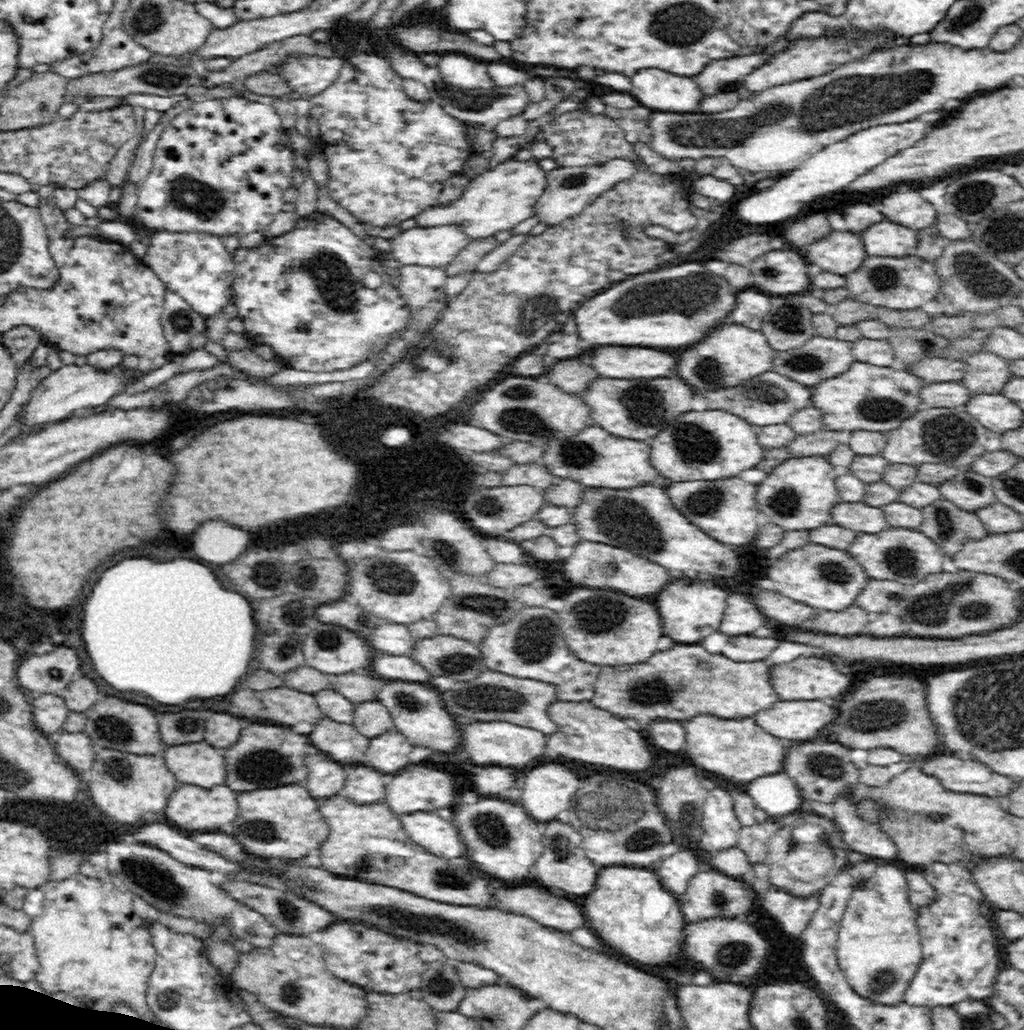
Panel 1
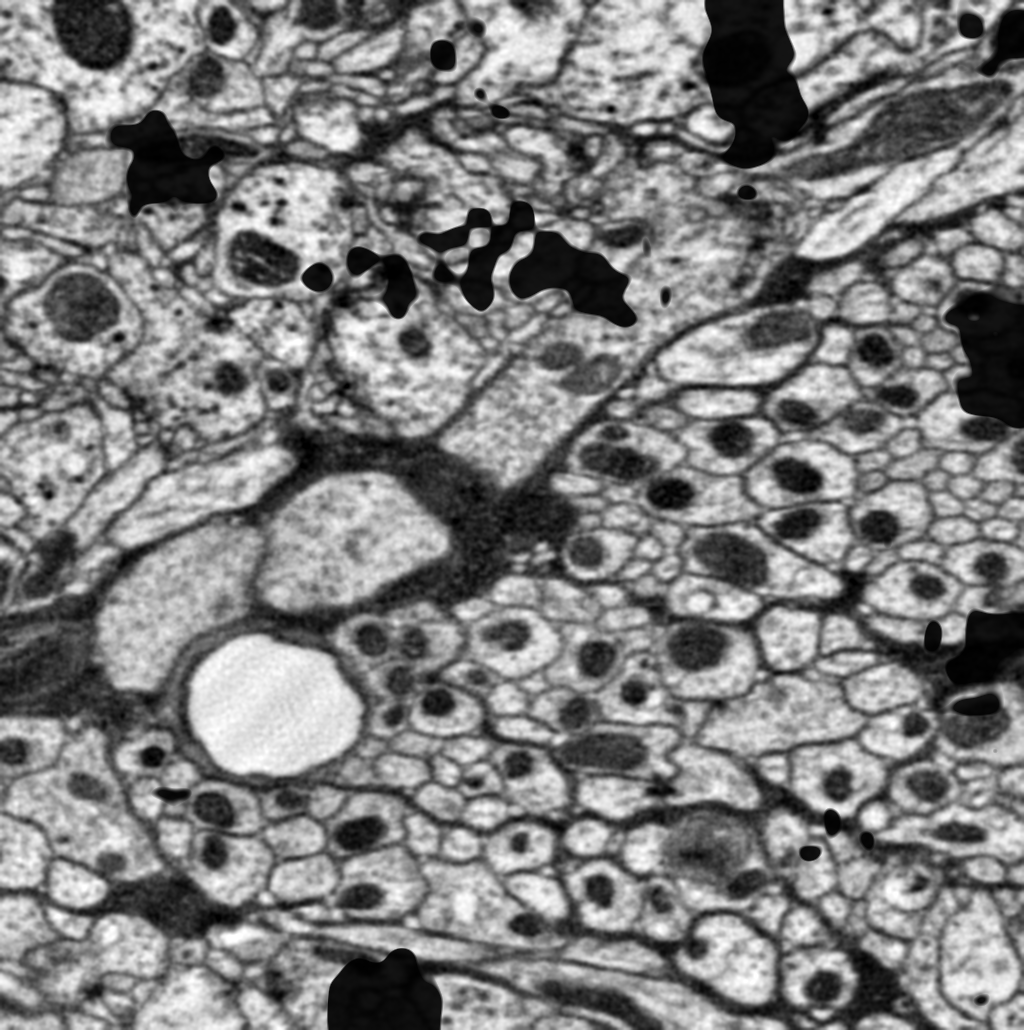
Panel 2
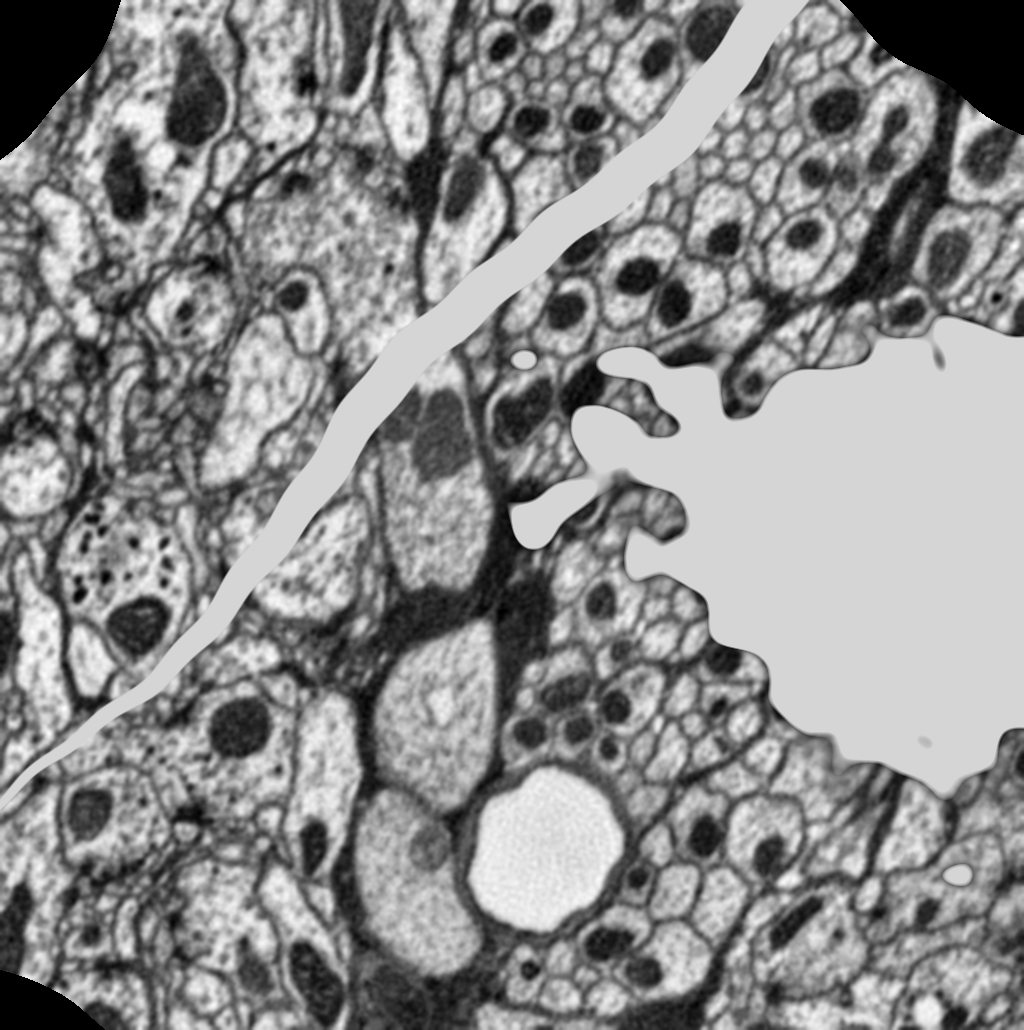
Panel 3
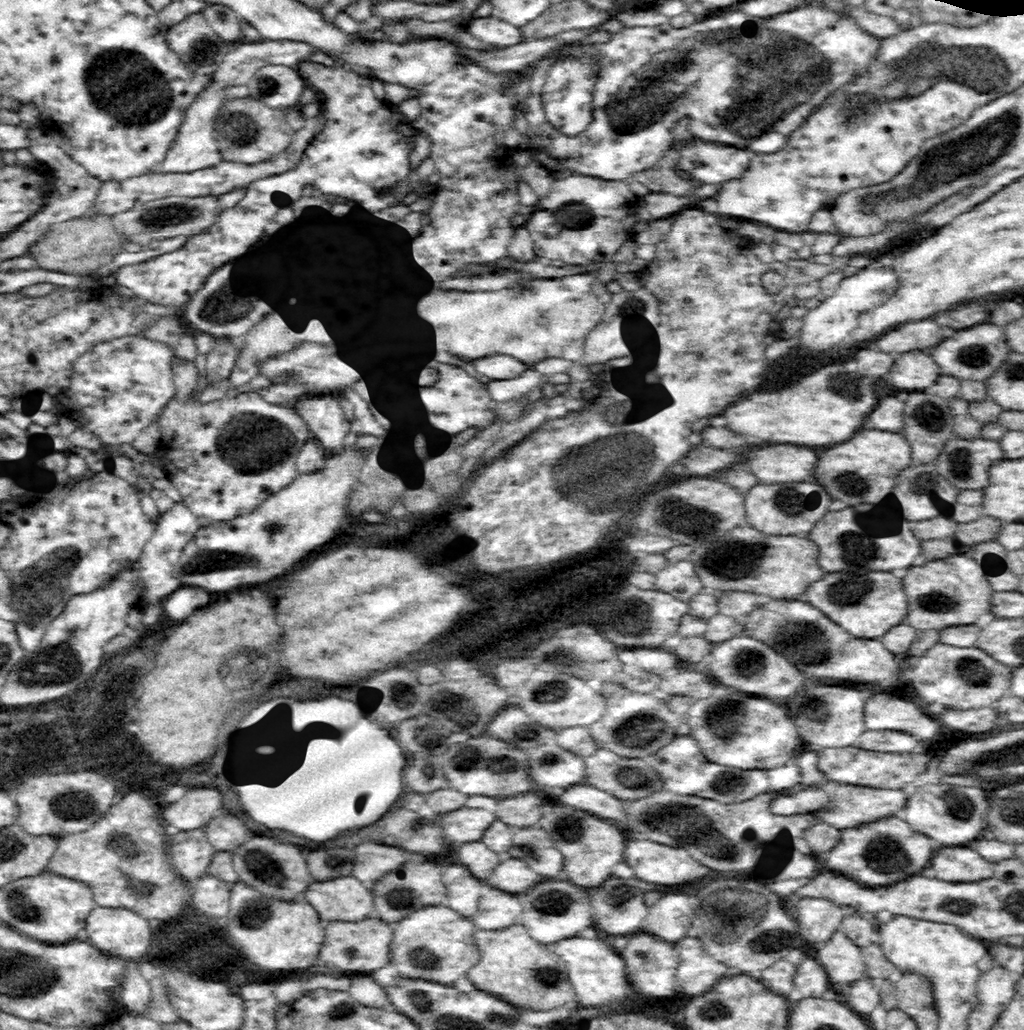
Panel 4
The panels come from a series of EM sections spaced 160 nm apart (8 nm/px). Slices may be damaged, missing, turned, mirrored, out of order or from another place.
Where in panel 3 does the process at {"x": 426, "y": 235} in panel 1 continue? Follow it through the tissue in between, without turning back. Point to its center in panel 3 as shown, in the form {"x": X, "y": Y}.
{"x": 279, "y": 450}

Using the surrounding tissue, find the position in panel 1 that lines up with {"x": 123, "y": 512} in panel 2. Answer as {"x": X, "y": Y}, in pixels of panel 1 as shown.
{"x": 38, "y": 444}

